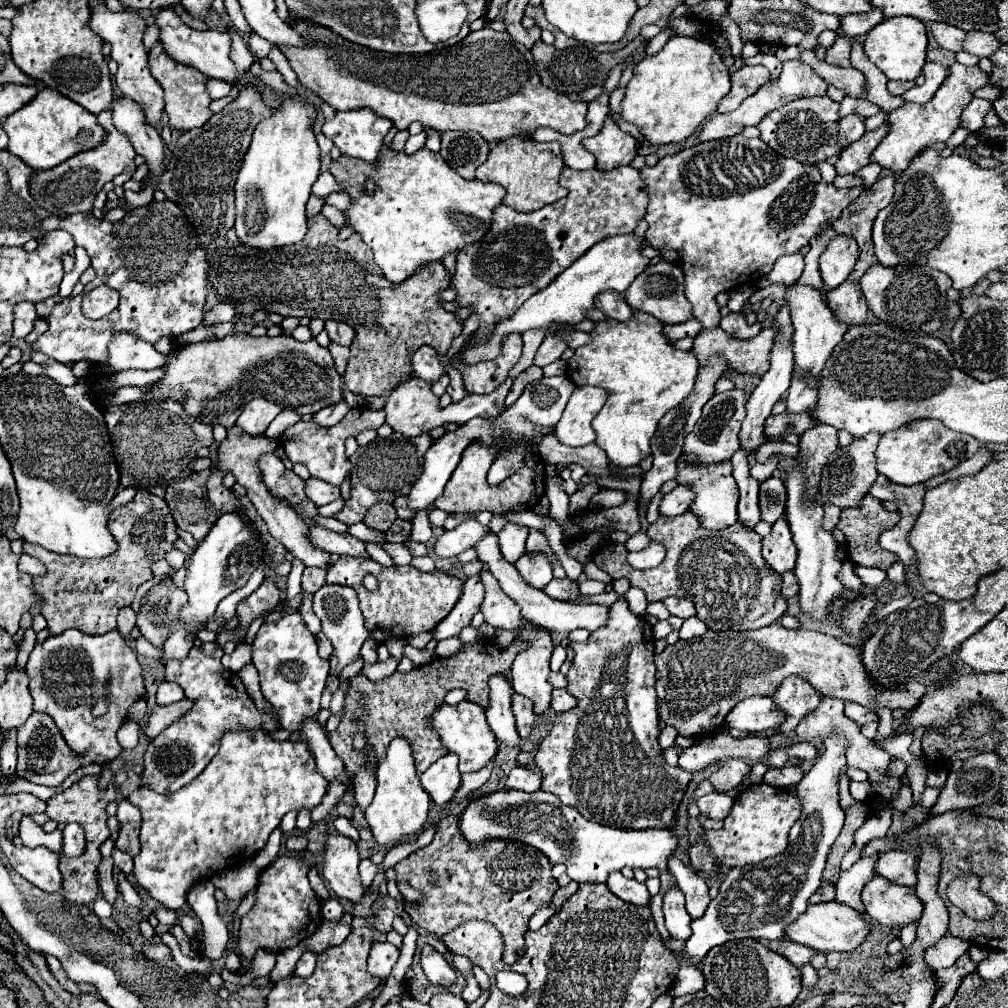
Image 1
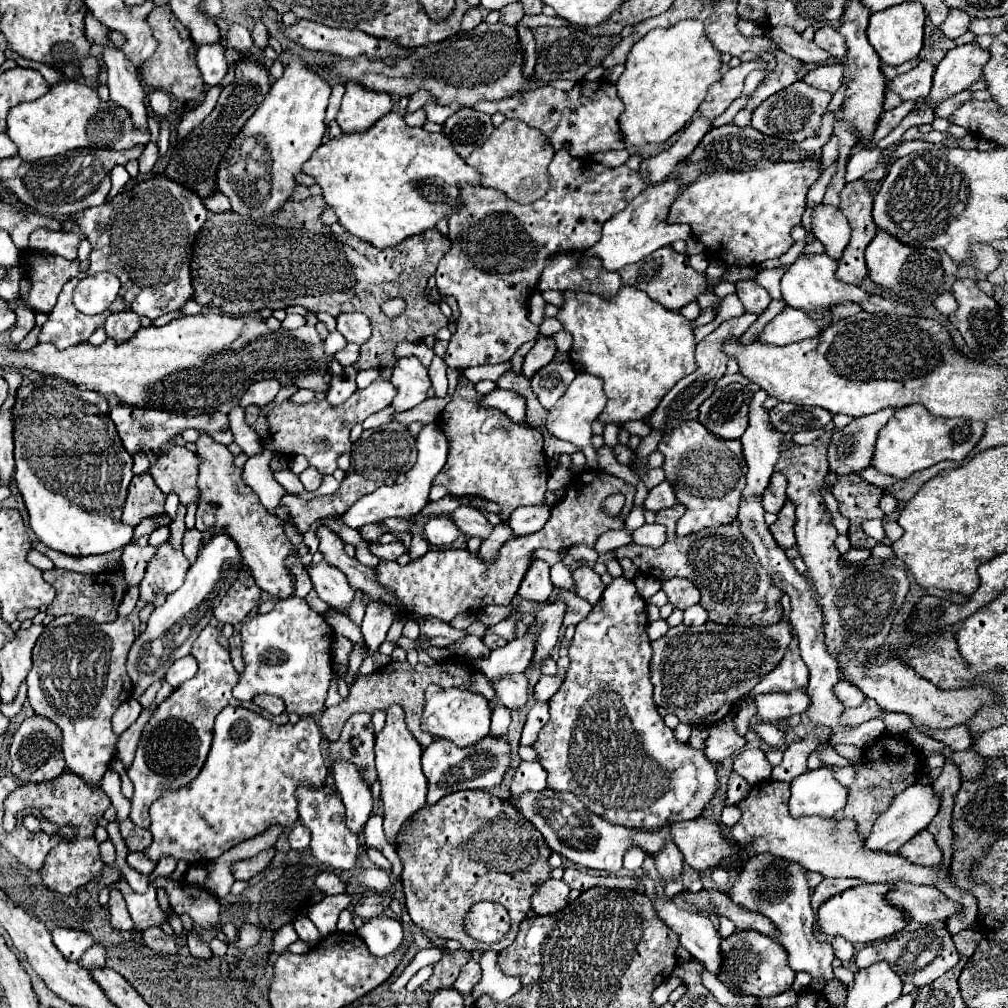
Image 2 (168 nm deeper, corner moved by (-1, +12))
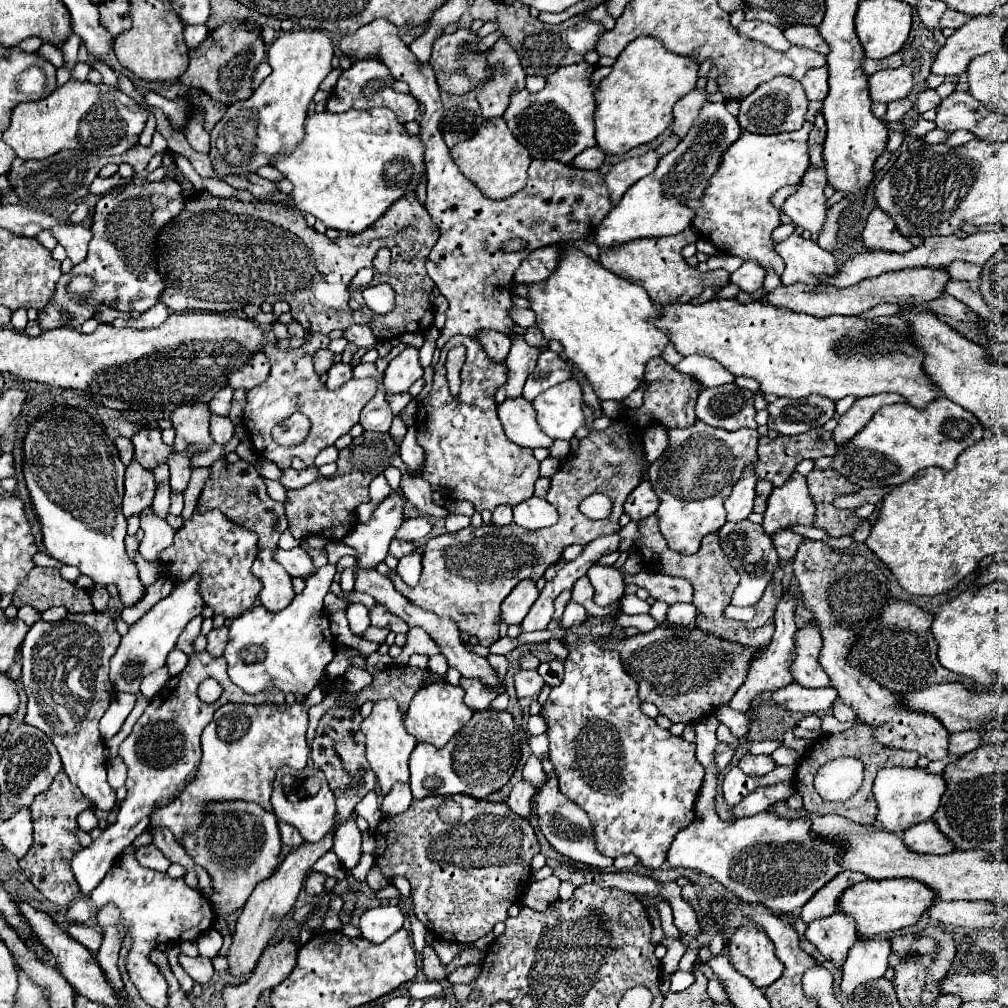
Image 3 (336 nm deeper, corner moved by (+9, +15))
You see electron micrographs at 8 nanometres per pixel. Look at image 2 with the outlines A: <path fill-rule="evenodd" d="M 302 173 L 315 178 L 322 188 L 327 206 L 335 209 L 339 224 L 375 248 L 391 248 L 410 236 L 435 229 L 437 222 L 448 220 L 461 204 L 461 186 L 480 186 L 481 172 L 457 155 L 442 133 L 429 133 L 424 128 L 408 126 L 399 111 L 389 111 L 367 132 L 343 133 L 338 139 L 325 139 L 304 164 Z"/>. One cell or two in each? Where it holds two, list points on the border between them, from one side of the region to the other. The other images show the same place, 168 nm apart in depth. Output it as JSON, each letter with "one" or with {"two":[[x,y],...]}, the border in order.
{"A":"one"}

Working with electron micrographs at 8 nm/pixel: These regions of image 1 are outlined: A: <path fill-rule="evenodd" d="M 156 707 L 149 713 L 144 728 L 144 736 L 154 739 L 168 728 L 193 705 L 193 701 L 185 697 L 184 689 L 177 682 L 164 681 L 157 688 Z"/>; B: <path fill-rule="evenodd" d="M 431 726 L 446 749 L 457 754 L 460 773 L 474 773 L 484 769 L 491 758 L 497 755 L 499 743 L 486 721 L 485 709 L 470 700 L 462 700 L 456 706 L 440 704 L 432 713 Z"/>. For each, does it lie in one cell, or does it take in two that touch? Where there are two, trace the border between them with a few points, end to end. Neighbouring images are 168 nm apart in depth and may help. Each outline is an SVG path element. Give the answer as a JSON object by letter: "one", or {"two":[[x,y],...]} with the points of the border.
{"A":{"two":[[184,697],[172,703],[157,705]]},"B":"one"}

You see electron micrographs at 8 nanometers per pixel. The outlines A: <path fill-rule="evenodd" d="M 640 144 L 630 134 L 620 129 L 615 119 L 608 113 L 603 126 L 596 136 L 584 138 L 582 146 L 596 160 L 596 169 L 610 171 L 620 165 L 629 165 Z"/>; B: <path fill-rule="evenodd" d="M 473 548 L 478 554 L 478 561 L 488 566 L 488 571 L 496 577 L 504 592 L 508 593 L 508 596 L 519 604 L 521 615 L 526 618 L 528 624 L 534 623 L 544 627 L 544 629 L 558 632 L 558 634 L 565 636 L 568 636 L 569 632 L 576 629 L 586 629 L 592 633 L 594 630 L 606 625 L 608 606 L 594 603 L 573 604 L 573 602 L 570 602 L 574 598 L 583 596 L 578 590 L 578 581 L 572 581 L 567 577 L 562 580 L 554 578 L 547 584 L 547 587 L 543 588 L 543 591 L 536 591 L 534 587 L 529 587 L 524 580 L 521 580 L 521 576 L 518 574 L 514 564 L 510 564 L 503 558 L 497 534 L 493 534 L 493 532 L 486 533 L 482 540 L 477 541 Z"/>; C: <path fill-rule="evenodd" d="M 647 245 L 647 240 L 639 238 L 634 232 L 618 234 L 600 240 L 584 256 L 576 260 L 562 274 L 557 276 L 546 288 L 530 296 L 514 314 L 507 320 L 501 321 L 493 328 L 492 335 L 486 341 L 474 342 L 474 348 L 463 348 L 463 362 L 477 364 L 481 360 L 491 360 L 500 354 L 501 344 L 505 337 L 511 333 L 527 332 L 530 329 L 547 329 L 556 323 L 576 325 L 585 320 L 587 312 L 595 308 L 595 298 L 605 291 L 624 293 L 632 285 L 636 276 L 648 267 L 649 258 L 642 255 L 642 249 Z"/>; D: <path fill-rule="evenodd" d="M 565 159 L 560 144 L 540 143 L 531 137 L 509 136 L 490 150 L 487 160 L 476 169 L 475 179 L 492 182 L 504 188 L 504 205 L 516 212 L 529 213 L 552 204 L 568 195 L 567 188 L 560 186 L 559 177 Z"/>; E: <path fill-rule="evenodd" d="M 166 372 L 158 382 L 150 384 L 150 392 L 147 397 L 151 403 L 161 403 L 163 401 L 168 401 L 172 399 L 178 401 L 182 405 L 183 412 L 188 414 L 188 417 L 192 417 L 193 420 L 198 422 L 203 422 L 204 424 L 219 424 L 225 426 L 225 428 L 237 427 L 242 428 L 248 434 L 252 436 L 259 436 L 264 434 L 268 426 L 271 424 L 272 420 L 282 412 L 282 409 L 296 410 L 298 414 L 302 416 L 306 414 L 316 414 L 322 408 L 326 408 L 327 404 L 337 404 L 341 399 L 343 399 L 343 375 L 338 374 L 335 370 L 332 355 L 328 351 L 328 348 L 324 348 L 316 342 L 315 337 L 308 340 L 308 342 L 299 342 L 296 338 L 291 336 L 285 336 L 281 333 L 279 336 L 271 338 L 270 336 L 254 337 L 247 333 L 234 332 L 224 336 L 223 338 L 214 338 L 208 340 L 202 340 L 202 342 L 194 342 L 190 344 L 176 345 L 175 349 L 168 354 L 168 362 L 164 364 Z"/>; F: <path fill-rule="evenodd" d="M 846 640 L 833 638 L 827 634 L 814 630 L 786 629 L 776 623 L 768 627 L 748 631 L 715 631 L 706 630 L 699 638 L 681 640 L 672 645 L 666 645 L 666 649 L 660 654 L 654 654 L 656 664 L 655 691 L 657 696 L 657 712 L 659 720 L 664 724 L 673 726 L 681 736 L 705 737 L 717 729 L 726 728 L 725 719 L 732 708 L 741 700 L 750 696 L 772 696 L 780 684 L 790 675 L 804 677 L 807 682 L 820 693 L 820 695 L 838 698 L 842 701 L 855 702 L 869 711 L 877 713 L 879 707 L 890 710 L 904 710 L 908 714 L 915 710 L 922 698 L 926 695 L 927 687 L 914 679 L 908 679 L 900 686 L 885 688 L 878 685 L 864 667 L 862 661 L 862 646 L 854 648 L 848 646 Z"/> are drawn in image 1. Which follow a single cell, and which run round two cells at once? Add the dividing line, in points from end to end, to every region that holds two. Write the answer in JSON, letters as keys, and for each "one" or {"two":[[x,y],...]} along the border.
{"A":"one","B":{"two":[[542,591],[556,599],[569,601]]},"C":"one","D":"one","E":{"two":[[282,408],[277,403],[264,397],[255,397],[241,409],[235,420],[236,424]]},"F":"one"}

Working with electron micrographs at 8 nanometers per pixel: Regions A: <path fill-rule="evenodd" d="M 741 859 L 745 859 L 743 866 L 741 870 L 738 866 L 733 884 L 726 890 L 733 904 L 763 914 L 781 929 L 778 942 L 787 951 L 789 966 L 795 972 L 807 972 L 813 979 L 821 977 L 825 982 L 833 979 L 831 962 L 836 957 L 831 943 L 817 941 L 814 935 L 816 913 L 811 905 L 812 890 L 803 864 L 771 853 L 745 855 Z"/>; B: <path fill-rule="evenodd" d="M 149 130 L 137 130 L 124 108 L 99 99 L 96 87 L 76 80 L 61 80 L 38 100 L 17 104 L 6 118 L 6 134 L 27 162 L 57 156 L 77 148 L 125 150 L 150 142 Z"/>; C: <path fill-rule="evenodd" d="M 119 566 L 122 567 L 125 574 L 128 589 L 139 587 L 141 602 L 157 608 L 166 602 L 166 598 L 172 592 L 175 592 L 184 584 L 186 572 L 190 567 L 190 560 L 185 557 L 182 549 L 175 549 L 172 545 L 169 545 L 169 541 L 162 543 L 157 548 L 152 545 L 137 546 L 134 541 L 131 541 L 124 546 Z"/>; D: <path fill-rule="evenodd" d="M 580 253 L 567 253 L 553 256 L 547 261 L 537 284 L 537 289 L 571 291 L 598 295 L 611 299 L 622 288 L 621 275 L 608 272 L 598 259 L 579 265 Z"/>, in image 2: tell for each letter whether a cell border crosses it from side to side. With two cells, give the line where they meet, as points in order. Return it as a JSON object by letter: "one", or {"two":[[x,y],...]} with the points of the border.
{"A":"one","B":"one","C":{"two":[[157,548],[148,561],[138,586]]},"D":"one"}

